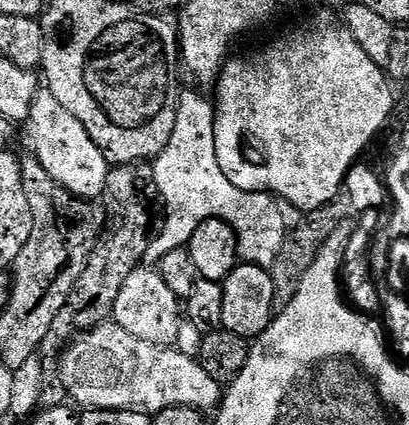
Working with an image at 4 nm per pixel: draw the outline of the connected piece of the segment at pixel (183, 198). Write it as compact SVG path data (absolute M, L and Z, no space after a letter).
M187 89L180 93L173 136L152 166L163 200L164 219L161 232L150 242L143 257L146 265L158 265L169 252L184 249L190 243L193 232L211 218L221 219L234 228L239 241L239 256L244 263L264 268L274 264L277 252L281 252L289 237L289 229L281 218L279 202L272 195L237 188L221 171L216 152L215 108L210 97L202 98Z

